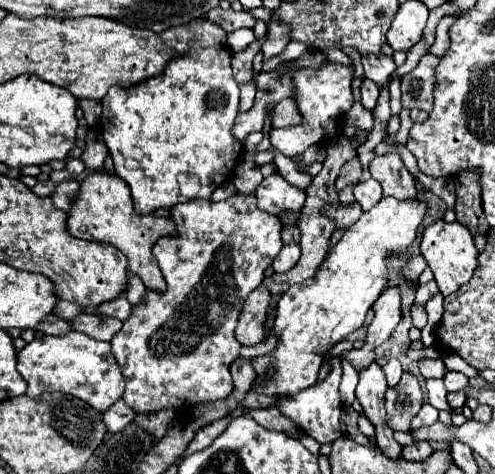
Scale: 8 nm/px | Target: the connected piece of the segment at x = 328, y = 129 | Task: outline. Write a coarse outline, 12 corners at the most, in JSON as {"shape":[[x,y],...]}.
{"shape":[[325,61],[293,73],[301,123],[271,129],[287,157],[327,143],[353,107],[355,67]]}

